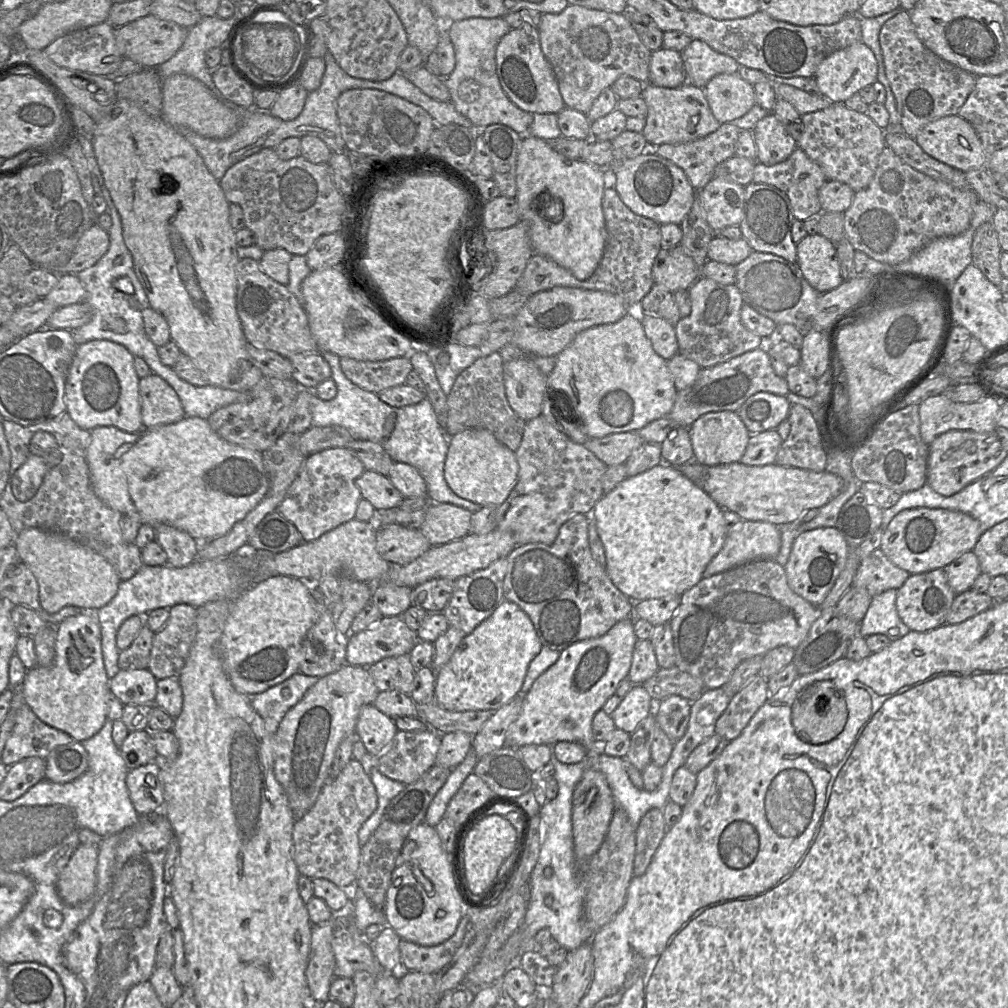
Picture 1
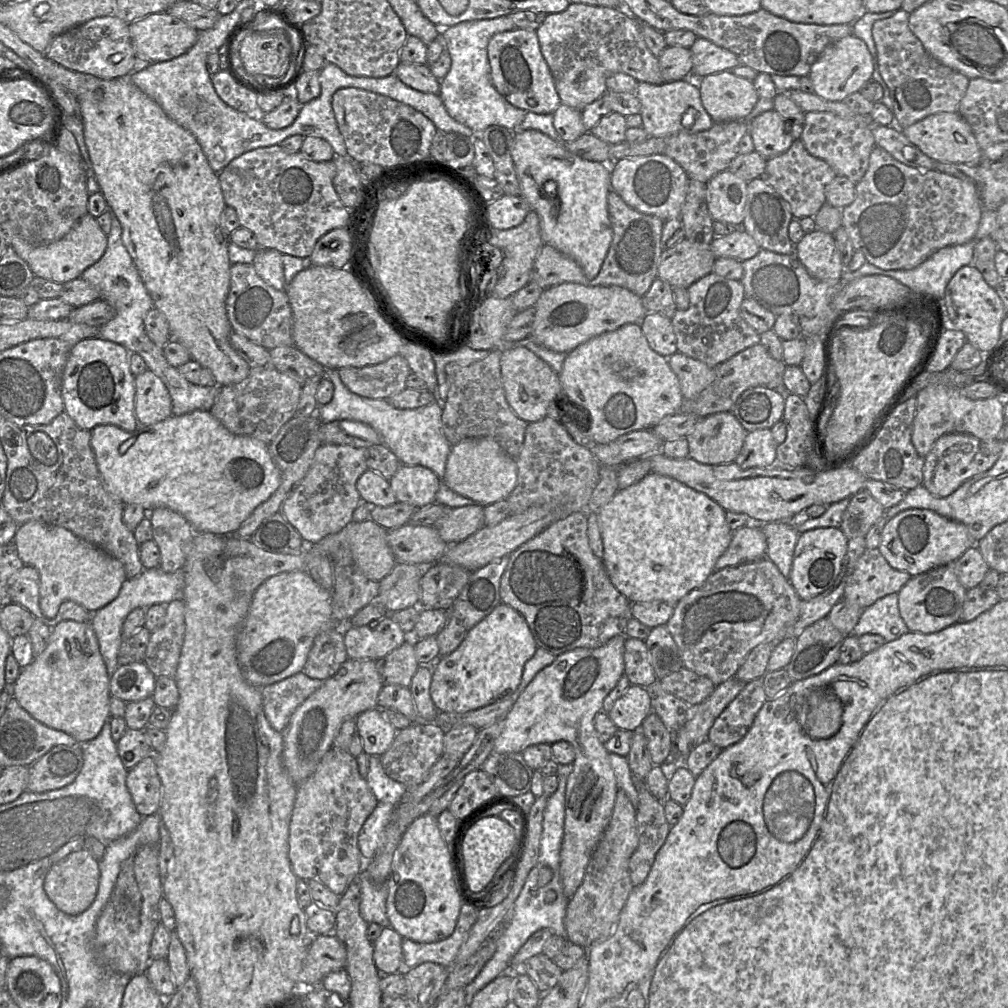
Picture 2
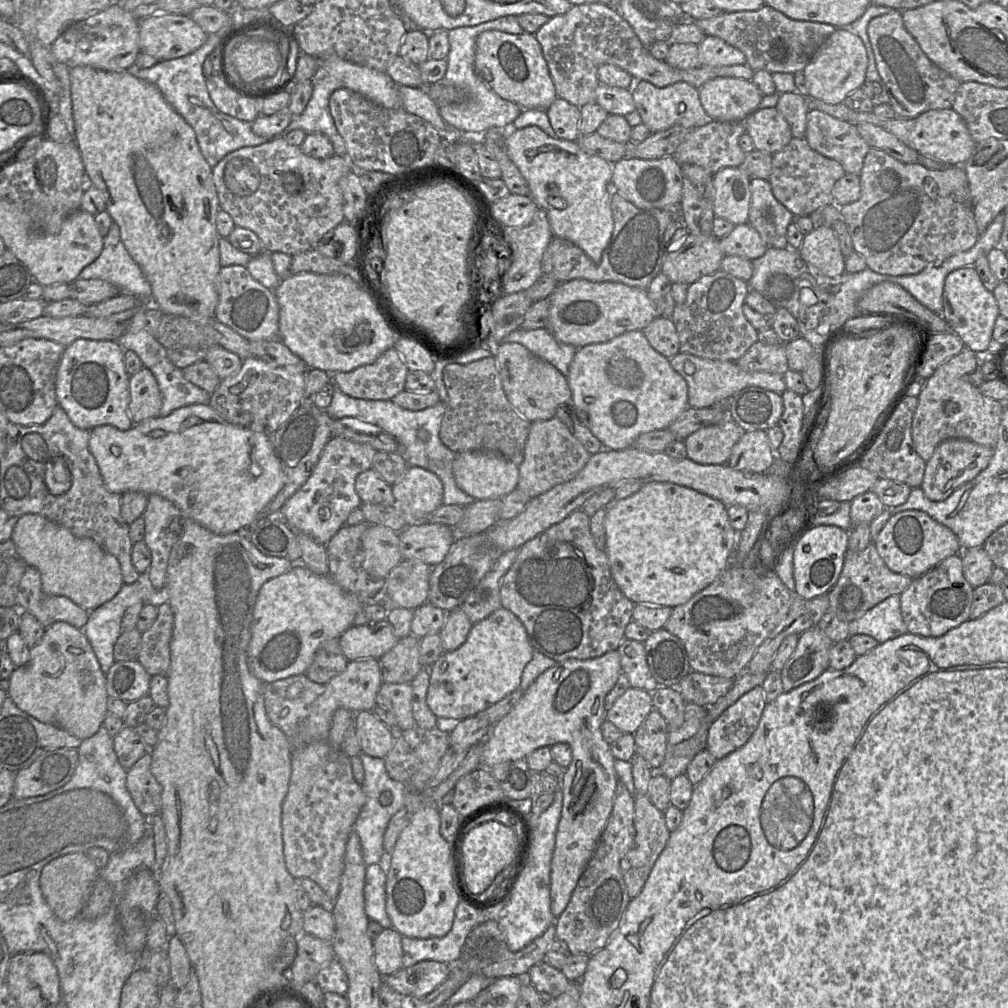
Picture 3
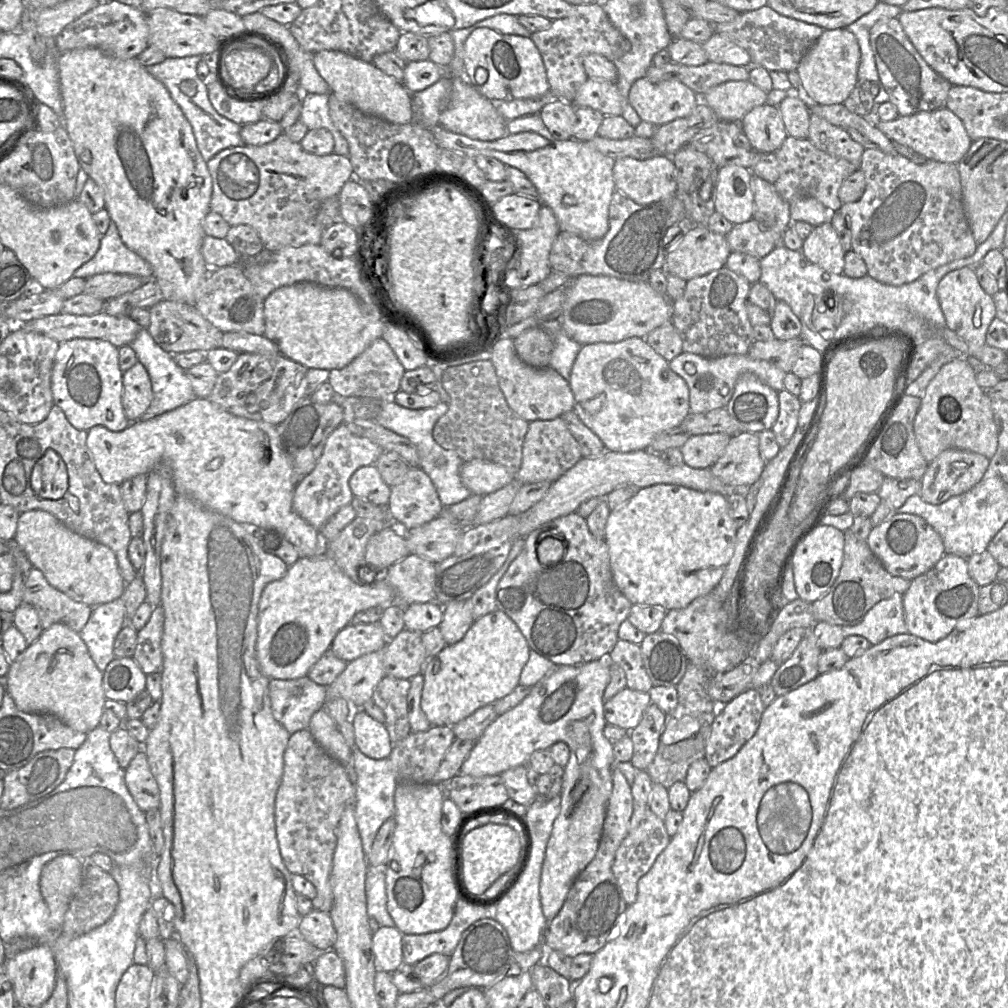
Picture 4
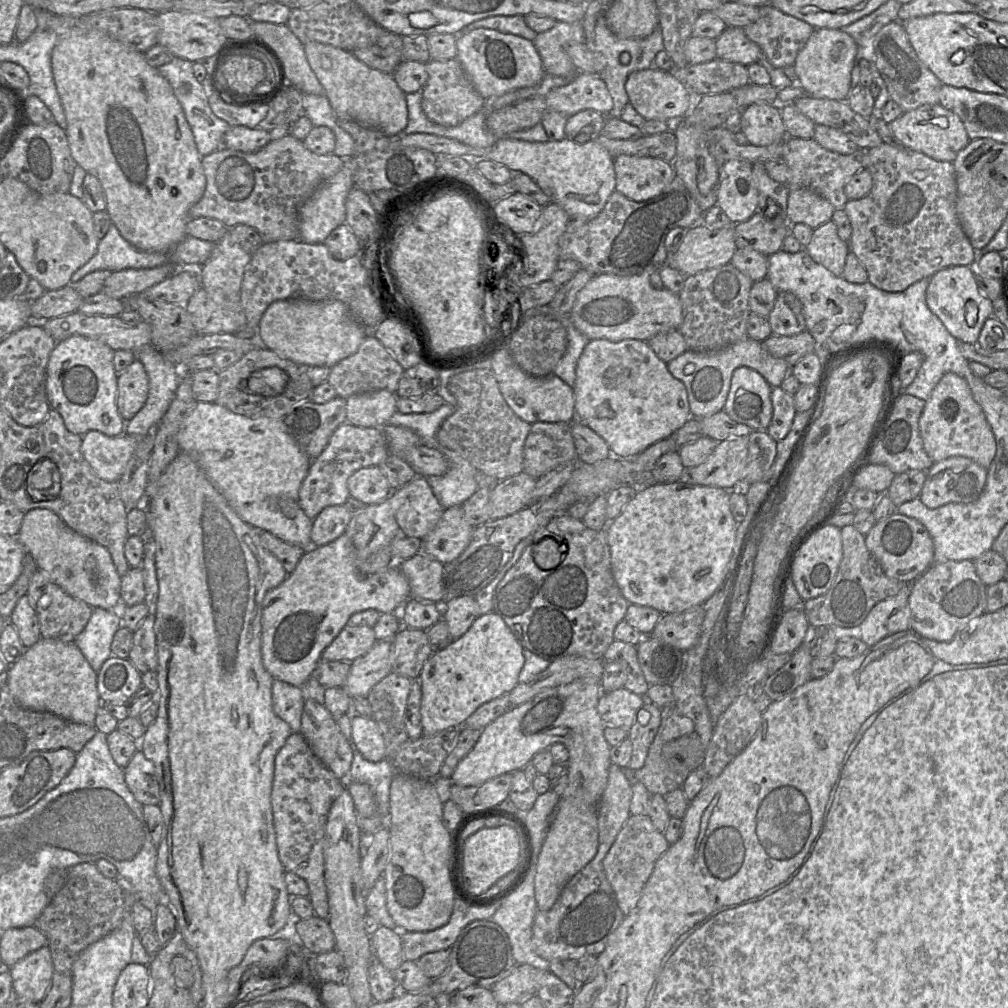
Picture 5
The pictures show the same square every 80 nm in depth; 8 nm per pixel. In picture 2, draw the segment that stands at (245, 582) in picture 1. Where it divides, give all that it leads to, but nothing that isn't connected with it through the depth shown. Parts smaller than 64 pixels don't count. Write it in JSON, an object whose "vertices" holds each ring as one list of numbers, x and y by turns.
{"vertices":[[159,567,143,569,137,577,123,582,118,596,112,602,95,612,90,612,90,623,96,634,99,651,109,677,118,667,117,657,122,642,122,626,127,615,137,608,147,609,152,605,168,604,175,600,183,600,184,585,182,569,173,573,164,572]]}

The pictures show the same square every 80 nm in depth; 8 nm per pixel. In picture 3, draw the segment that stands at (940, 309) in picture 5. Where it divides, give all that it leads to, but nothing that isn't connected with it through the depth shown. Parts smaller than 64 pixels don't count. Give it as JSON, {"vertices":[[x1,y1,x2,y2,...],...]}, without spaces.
{"vertices":[[974,266,954,270,947,276,943,290,942,316,962,339,965,347,973,352,986,352,999,315,998,303,993,292,985,288]]}

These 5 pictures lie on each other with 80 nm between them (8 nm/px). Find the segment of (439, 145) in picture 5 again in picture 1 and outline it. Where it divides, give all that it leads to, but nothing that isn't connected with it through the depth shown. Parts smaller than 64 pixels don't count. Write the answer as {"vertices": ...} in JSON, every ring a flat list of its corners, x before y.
{"vertices":[[530,134,522,135,516,166,515,200,520,220,529,222,534,253,545,256,570,271,578,280,589,279,604,252,607,230,602,210,602,197,609,185,607,171,584,160,569,160,555,151,551,142]]}

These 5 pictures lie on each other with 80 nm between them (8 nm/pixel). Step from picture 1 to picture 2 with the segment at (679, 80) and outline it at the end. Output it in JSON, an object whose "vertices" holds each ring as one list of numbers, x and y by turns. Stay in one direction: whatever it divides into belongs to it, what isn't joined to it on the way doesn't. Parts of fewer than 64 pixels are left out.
{"vertices":[[667,46,658,57,664,83,692,77,692,53,689,48]]}

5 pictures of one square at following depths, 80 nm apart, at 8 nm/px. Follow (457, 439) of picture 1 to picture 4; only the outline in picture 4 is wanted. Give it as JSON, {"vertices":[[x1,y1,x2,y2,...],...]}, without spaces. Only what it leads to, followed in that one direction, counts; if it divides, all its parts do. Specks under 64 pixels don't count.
{"vertices":[[482,459,463,462,460,477,472,494,481,496,493,493,515,479,504,466]]}

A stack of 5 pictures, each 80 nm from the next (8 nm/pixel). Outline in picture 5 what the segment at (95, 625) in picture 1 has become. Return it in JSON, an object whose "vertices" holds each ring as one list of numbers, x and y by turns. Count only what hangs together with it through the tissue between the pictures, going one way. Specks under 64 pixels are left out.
{"vertices":[[41,637,9,666,7,685,20,706,35,711,48,711,76,723,94,725,97,711,103,704,97,690,97,672,74,642]]}

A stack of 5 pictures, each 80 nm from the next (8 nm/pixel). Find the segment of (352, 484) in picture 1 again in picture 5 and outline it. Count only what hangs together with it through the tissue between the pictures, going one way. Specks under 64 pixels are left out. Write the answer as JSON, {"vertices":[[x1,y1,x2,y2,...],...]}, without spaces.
{"vertices":[[345,421,332,433,321,454,312,460,299,490,300,507,314,520,326,507,344,505,350,497,349,477,361,468,378,466,387,456,387,442,381,427,360,427]]}

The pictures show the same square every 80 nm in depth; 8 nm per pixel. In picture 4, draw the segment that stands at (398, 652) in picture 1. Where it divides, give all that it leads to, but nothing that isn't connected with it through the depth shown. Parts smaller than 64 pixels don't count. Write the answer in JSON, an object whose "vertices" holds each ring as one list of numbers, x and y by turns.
{"vertices":[[378,623,349,624,335,636,330,650,339,659,349,663,363,655,384,649,388,639]]}

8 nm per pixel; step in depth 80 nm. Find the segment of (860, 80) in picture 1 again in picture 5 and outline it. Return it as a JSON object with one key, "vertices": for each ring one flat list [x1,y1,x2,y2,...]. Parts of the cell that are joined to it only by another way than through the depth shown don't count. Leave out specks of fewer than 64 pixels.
{"vertices":[[815,28,793,63,798,85,807,96,846,101,856,54,857,45,849,34,840,29]]}

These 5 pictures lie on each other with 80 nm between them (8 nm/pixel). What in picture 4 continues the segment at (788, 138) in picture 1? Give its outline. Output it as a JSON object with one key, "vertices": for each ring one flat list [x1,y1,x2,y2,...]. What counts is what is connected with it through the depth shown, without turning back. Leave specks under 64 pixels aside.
{"vertices":[[771,104,751,109,740,126,752,149,759,153,775,153,788,136,779,107]]}

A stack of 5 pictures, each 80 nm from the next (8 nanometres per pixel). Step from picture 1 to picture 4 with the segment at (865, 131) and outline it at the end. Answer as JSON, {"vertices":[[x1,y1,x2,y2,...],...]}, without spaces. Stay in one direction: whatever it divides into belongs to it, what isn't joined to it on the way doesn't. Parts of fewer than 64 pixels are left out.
{"vertices":[[810,114,808,139,819,150,843,158,859,169,865,148,841,127,829,123,816,114]]}

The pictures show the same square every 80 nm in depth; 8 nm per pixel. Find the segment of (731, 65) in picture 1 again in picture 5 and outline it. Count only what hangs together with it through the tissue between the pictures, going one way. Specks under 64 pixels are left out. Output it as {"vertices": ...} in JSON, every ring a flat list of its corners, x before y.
{"vertices":[[727,27,716,39,716,58,748,66,763,61,763,52,741,27]]}

